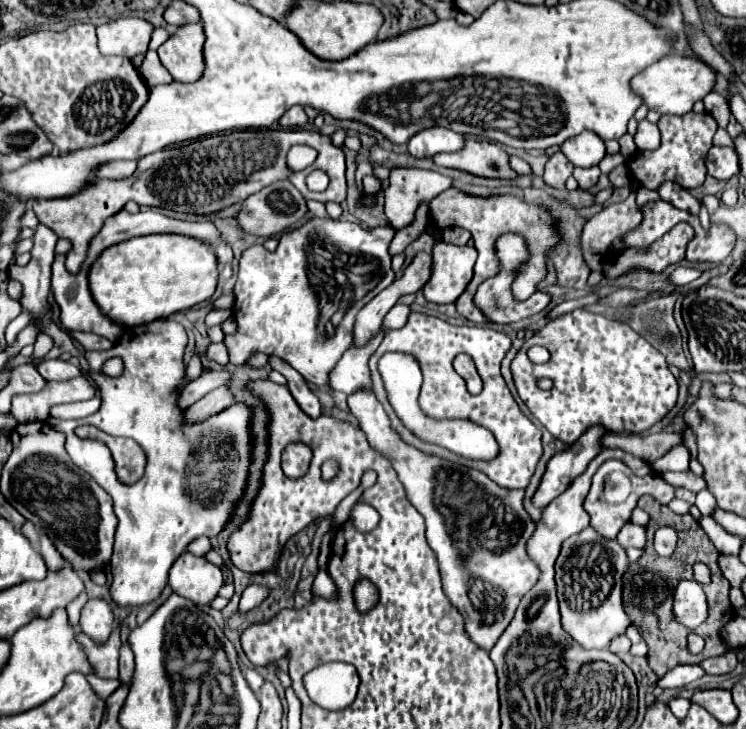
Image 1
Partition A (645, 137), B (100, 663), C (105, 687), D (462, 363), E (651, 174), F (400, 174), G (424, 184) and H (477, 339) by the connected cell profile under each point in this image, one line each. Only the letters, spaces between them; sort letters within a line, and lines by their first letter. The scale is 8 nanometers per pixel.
A
B
C
D
E
F G
H

